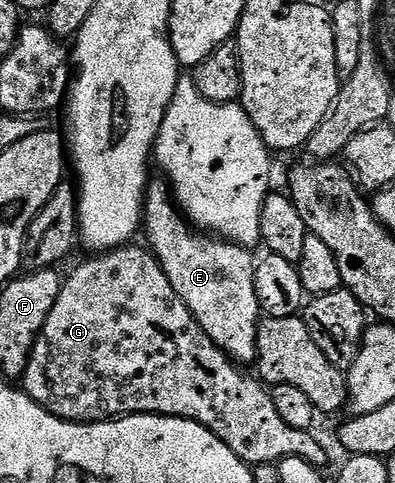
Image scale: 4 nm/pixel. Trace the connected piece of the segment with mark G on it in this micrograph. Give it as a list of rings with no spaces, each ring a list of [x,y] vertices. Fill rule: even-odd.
[[[129,243],[120,246],[119,249],[110,249],[105,253],[89,256],[89,261],[82,262],[69,277],[63,278],[58,303],[54,303],[54,311],[50,311],[50,319],[46,319],[42,331],[36,334],[36,342],[22,378],[24,392],[38,404],[49,409],[51,413],[61,417],[63,421],[83,421],[85,423],[107,421],[117,417],[126,417],[133,413],[154,413],[161,417],[185,417],[187,421],[197,421],[202,427],[209,429],[215,437],[222,439],[222,443],[226,443],[226,447],[230,447],[230,451],[234,451],[234,455],[238,455],[238,459],[249,467],[271,461],[279,463],[283,457],[301,457],[315,465],[327,466],[328,453],[311,437],[313,434],[307,429],[290,427],[290,423],[282,420],[282,415],[278,415],[278,411],[274,407],[274,399],[266,388],[265,382],[255,376],[252,378],[248,373],[243,373],[240,370],[243,368],[227,353],[223,353],[210,339],[210,335],[206,335],[206,331],[202,331],[202,327],[194,319],[190,307],[186,307],[186,303],[178,295],[178,291],[174,291],[174,287],[170,287],[170,279],[166,279],[164,268],[160,266],[160,262],[147,248],[144,249],[139,249],[136,243]]]

